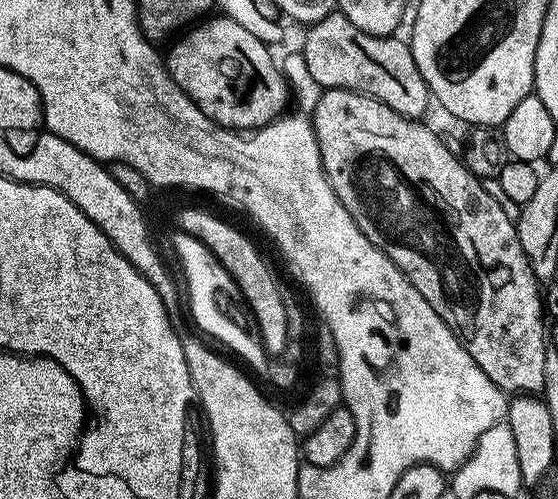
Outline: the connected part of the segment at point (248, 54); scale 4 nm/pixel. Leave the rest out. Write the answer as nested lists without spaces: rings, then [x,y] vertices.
[[[223,16],[215,17],[209,17],[193,25],[171,43],[172,51],[166,54],[168,75],[174,80],[174,84],[178,84],[178,88],[182,88],[182,92],[186,92],[186,96],[190,96],[192,103],[211,122],[226,130],[251,132],[268,125],[269,122],[275,122],[285,111],[284,104],[288,98],[290,100],[290,86],[277,59],[275,62],[271,52],[268,51],[271,50],[269,43],[258,40],[258,36],[246,32],[246,28],[242,28],[242,24],[234,24],[234,20]]]

